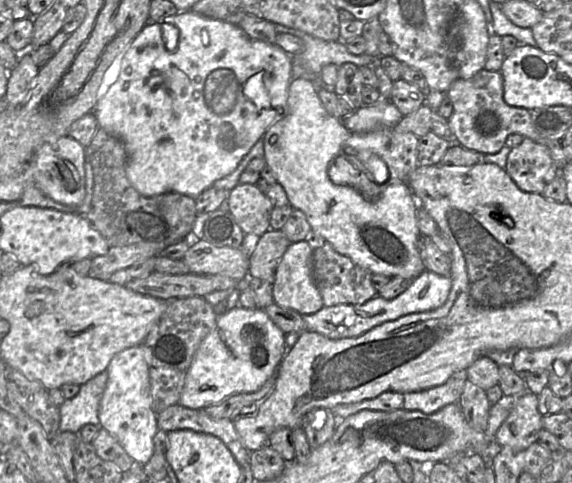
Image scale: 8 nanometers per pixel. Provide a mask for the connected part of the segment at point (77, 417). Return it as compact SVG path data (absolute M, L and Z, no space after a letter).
M107 369L83 385L80 385L79 392L71 399L65 399L64 403L59 407L60 414L60 431L69 431L78 433L81 428L87 424L100 426L99 421L99 406L106 388L108 380Z

